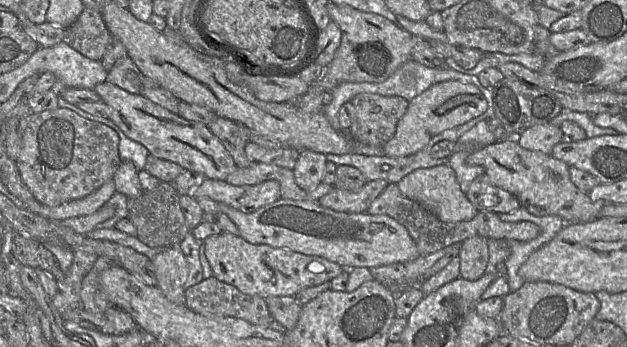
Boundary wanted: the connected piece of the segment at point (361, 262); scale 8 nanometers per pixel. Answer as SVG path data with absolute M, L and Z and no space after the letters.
M280 198L257 211L246 214L224 203L219 203L220 212L226 214L238 227L239 236L251 244L266 244L274 248L287 249L310 256L319 256L342 266L344 269L357 267L374 268L403 263L419 257L415 242L407 229L387 215L337 212L324 208L318 201Z

